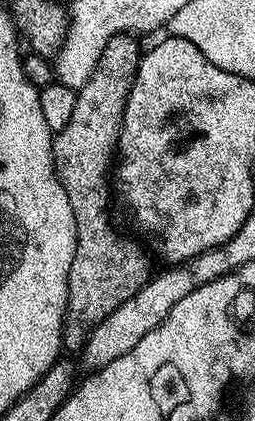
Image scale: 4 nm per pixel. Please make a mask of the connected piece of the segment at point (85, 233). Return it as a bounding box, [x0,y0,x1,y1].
[53,35,152,350]

